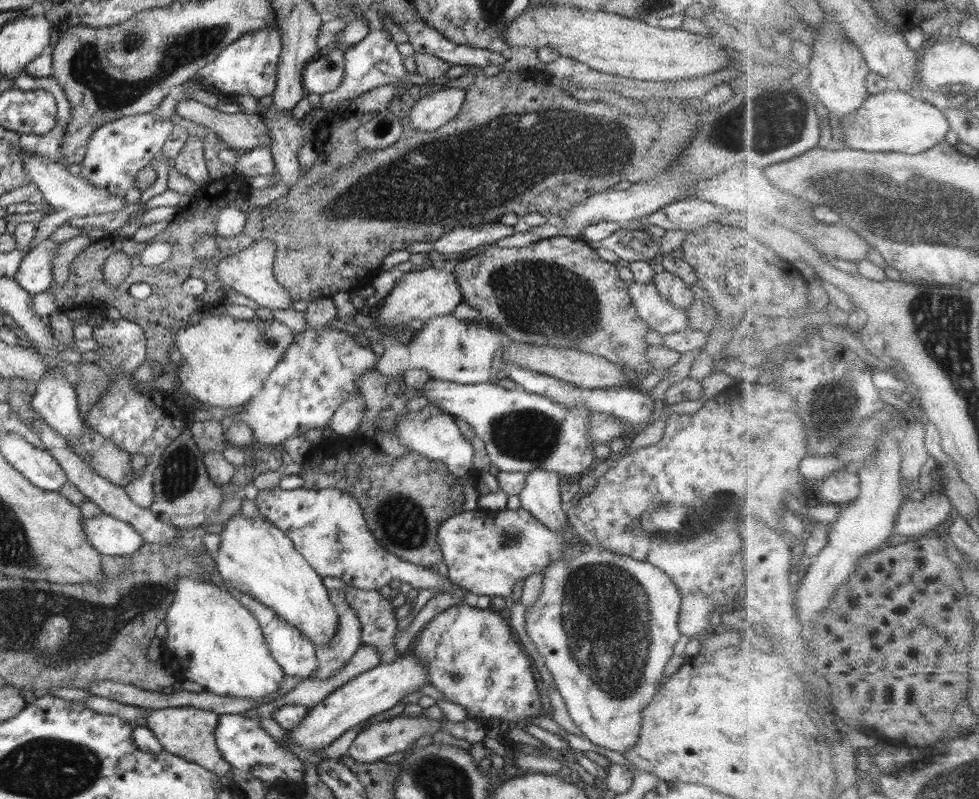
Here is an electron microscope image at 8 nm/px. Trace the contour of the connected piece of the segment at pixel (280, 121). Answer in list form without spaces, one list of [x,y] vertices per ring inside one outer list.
[[[271,103],[266,109],[266,114],[263,116],[264,125],[268,127],[270,131],[270,137],[272,137],[271,154],[277,168],[277,172],[280,174],[280,181],[272,186],[269,186],[266,190],[260,192],[251,191],[248,199],[254,206],[266,206],[269,205],[274,199],[282,198],[284,194],[288,194],[288,190],[300,180],[302,176],[302,166],[298,161],[298,151],[304,144],[313,142],[315,139],[315,131],[318,129],[319,124],[310,123],[307,126],[301,126],[299,120],[296,120],[292,116],[292,112],[280,112],[274,103]]]

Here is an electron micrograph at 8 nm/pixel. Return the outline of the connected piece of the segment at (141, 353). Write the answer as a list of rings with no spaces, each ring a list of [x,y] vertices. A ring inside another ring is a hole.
[[[106,319],[92,328],[94,340],[100,344],[97,353],[101,358],[98,368],[108,375],[111,385],[84,414],[83,421],[92,430],[117,444],[126,452],[141,454],[149,460],[157,461],[161,454],[190,426],[190,413],[180,406],[174,395],[160,388],[142,388],[132,372],[144,364],[146,345],[145,332],[139,324],[126,319]]]

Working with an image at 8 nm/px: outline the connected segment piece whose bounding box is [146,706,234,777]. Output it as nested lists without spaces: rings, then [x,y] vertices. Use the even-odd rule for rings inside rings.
[[[193,706],[161,708],[148,713],[146,727],[160,741],[164,751],[184,757],[218,776],[228,777],[231,776],[234,768],[225,758],[222,758],[220,750],[216,747],[215,732],[218,719],[219,715],[215,712]]]

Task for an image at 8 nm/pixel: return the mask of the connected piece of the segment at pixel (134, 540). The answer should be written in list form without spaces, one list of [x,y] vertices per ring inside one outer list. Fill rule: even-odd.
[[[106,513],[84,518],[83,533],[90,546],[106,556],[129,555],[145,543],[130,524]]]

